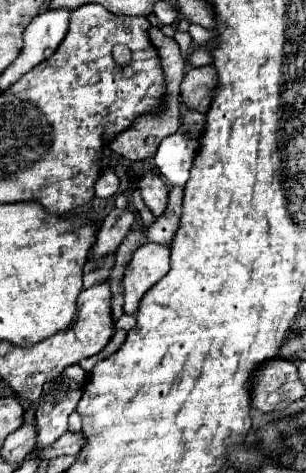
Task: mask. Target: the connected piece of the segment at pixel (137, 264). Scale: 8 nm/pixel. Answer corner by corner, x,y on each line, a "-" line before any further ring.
159,243
141,245
123,277
125,313
135,313
141,297
171,269
170,248

